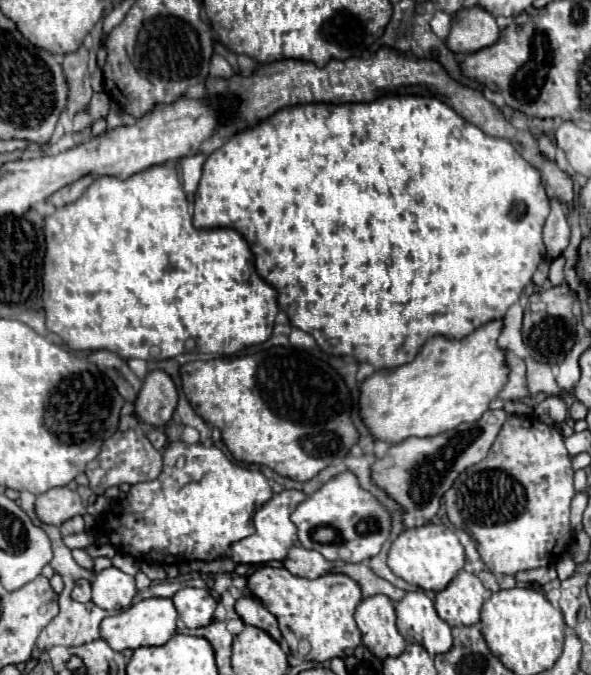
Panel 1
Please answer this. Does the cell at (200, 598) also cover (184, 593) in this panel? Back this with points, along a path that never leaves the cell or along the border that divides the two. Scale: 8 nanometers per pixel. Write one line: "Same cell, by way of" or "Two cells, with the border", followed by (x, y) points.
Same cell, by way of (192, 597)

